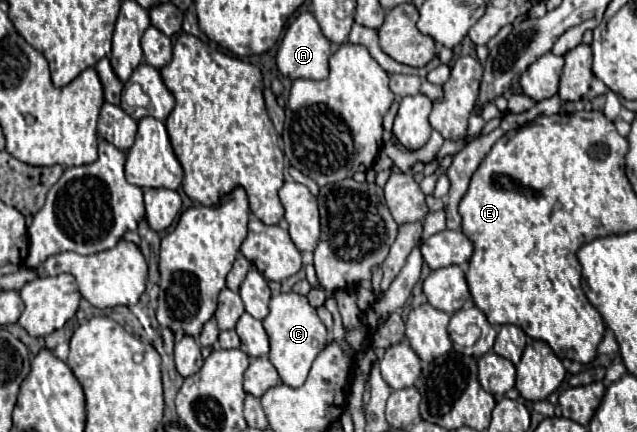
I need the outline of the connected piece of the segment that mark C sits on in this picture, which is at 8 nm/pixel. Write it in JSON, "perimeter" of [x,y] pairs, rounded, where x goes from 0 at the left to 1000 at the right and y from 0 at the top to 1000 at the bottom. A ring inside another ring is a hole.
{"perimeter":[[[462,676],[436,681],[424,694],[424,727],[414,736],[414,759],[424,778],[424,838],[436,856],[443,889],[471,898],[480,884],[493,833],[515,796],[515,764],[499,736],[496,713],[487,708],[480,685]]]}

